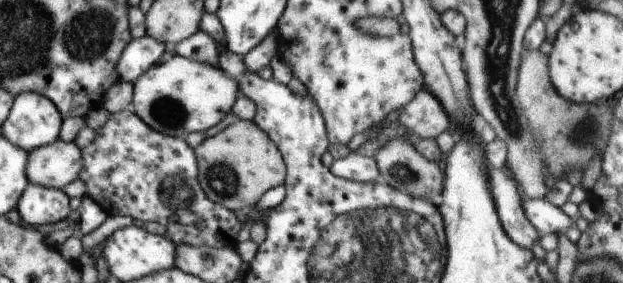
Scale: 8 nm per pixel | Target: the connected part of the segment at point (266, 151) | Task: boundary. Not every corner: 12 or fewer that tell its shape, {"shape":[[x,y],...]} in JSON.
{"shape":[[237,119],[195,149],[206,196],[239,213],[287,168],[274,141]]}

